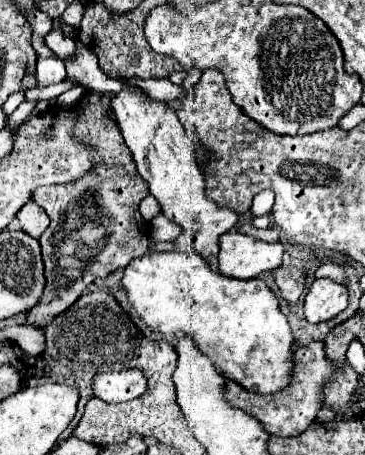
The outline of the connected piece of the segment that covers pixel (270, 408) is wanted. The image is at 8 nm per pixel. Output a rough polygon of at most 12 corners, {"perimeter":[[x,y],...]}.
{"perimeter":[[324,342],[292,352],[292,384],[260,396],[232,380],[224,398],[276,436],[298,436],[324,404]]}

